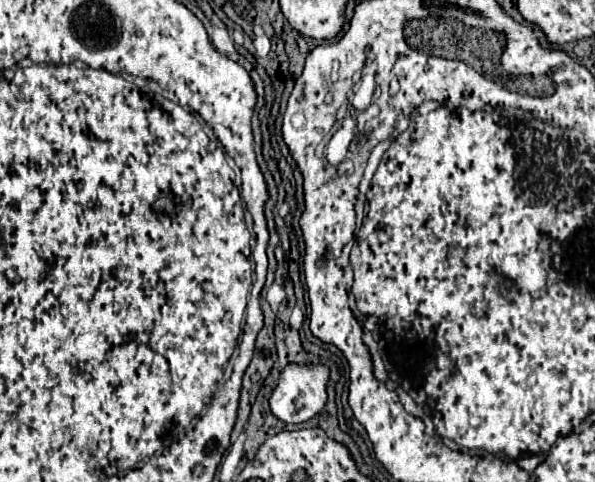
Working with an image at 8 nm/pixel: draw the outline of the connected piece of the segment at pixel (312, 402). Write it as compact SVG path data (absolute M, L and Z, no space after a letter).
M287 365L279 377L279 383L269 399L271 413L285 423L303 423L315 417L327 401L329 369L325 365Z

